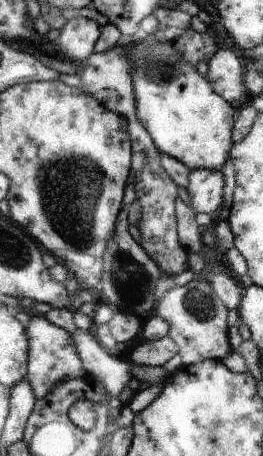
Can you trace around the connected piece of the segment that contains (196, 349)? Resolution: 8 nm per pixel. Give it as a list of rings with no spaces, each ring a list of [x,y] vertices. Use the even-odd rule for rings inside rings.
[[[202,278],[190,281],[184,287],[173,287],[161,297],[153,312],[168,323],[167,335],[177,343],[183,365],[207,359],[223,360],[231,353],[230,329],[226,324],[228,309],[214,293],[210,281]]]

